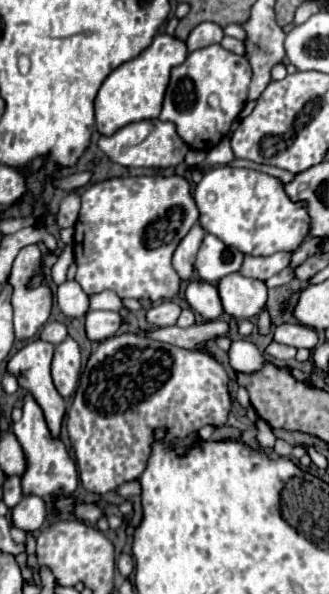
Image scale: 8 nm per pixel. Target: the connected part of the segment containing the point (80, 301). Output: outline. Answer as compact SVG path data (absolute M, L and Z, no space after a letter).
M66 281L56 291L56 303L68 317L82 317L88 311L88 295L76 281Z

